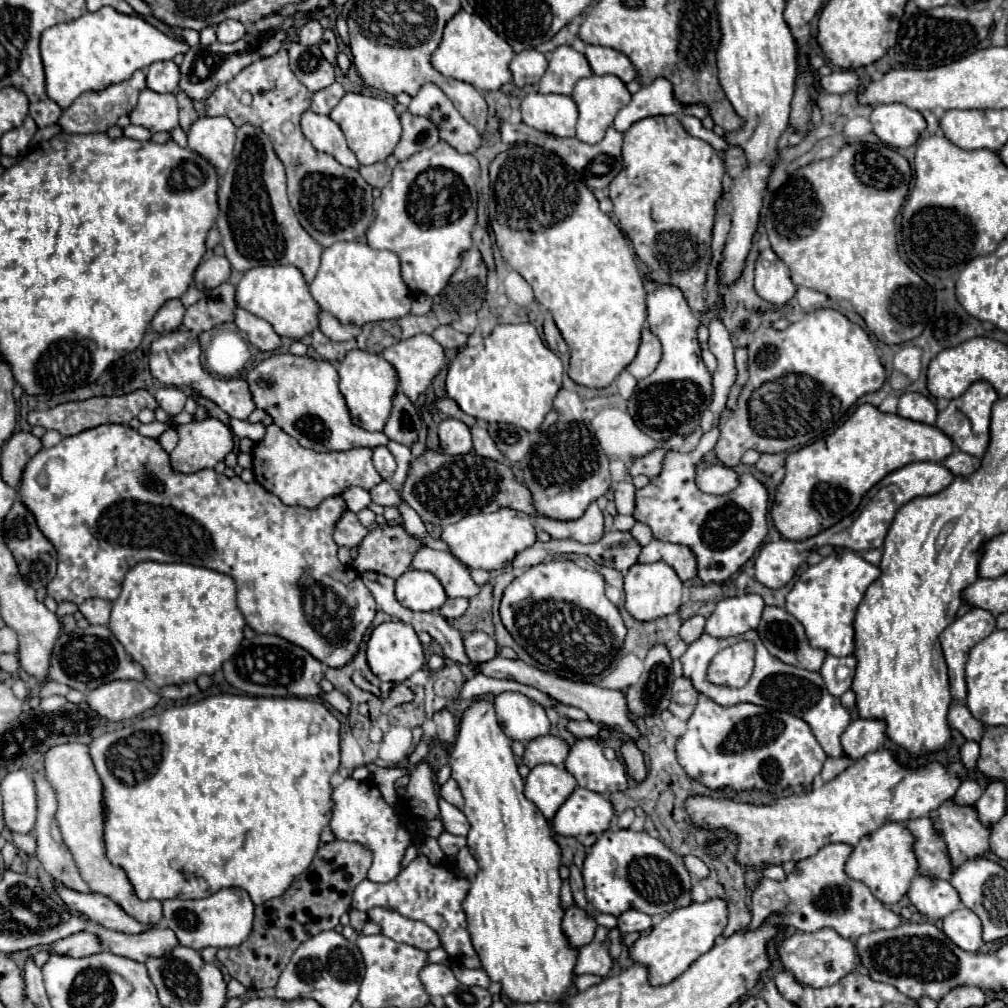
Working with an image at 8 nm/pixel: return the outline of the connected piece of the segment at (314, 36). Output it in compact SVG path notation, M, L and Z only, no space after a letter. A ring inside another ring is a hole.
M308 21L298 33L298 43L302 43L302 45L318 45L320 39L322 39L322 31L324 29L320 27L318 21Z

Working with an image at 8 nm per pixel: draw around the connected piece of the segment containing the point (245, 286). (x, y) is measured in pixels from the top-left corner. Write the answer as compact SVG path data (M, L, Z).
M268 265L246 271L236 285L236 303L252 315L266 319L280 337L288 337L292 341L300 341L318 329L320 307L310 295L302 271L294 265Z

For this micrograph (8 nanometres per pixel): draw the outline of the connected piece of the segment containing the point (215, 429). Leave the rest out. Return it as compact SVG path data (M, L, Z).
M218 419L192 421L178 425L178 445L170 453L170 465L176 473L196 473L206 467L214 467L232 451L232 431Z

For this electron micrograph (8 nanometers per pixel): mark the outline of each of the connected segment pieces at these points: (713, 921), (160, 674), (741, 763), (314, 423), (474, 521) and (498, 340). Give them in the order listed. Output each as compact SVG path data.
M712 899L706 903L692 903L688 907L672 911L658 925L652 925L644 933L640 933L636 943L628 949L628 957L634 959L634 963L644 965L648 969L650 985L666 985L680 977L700 955L714 947L716 939L726 927L726 921L726 901Z
M142 561L134 565L122 583L120 597L112 603L110 615L110 631L114 631L116 639L126 647L136 663L140 663L150 681L158 687L170 683L188 683L196 681L198 675L216 673L230 655L238 649L238 643L244 637L244 617L236 605L236 585L224 573L196 567L188 563L158 563L158 561Z
M700 695L688 719L688 731L678 739L676 753L692 779L710 789L730 787L736 793L744 789L782 791L790 785L810 785L826 761L824 749L800 717L766 711L750 703L722 707L706 695Z
M274 353L268 359L264 359L260 365L256 365L248 375L246 381L250 385L254 403L258 409L268 411L268 415L274 419L274 423L292 435L302 447L312 451L350 451L354 447L380 447L388 445L390 439L383 432L370 432L360 429L352 423L350 411L346 407L346 399L338 389L338 371L332 363L324 359L312 359L312 357L296 357L292 353Z
M498 509L494 513L478 513L444 527L440 539L450 547L450 553L468 569L496 571L512 563L512 559L526 547L536 543L532 517L514 509Z
M518 323L518 325L496 325L494 331L476 347L466 345L456 359L452 361L446 377L446 391L448 397L458 403L458 407L476 417L478 421L498 421L522 427L526 431L536 431L546 413L552 409L552 399L562 387L562 361L554 355L540 339L536 327L532 323Z

